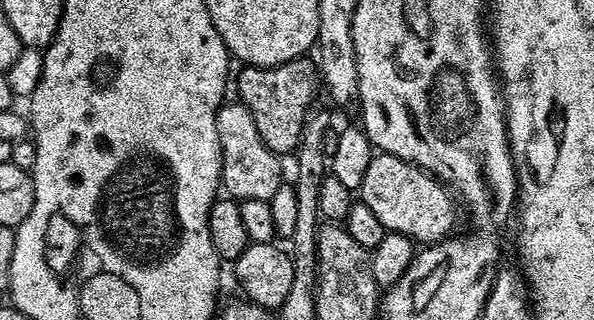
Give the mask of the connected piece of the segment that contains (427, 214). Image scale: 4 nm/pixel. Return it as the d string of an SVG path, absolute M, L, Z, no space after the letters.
M380 152L372 157L366 176L362 176L358 198L378 216L385 231L404 234L417 243L435 244L453 233L458 207L453 191L435 174L393 154Z

